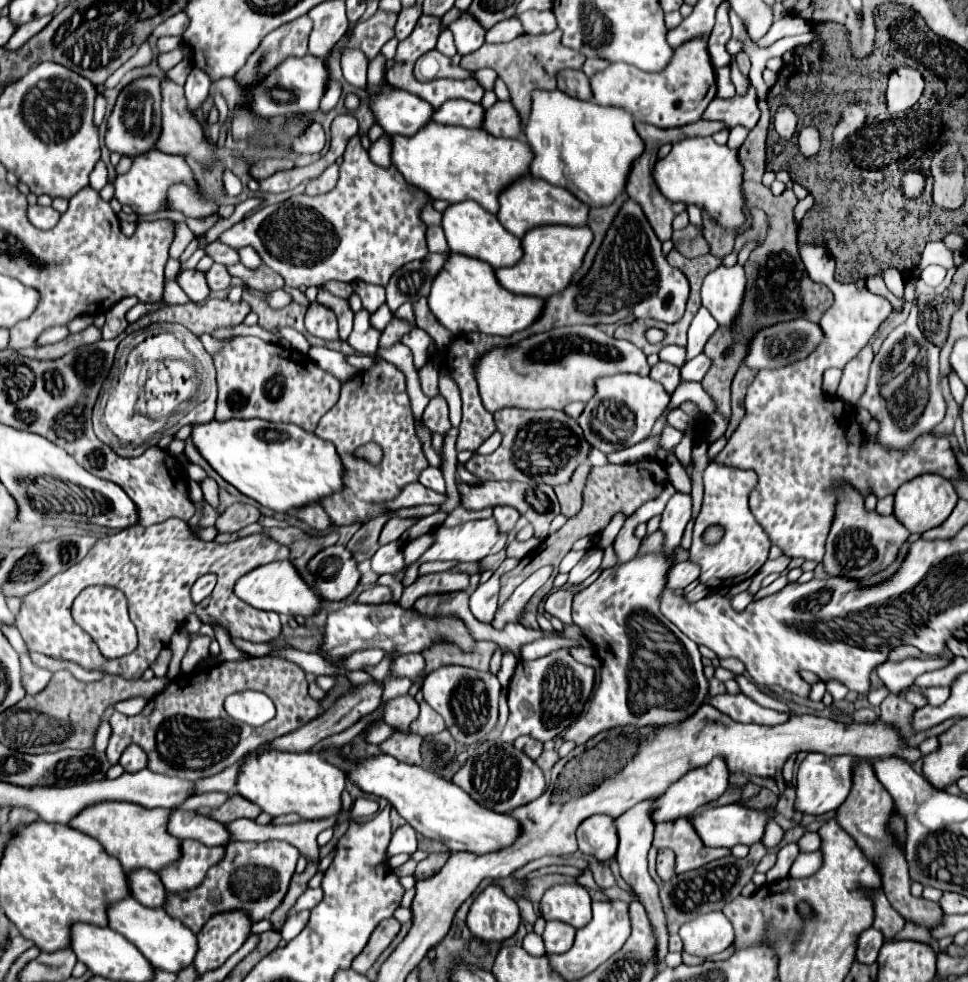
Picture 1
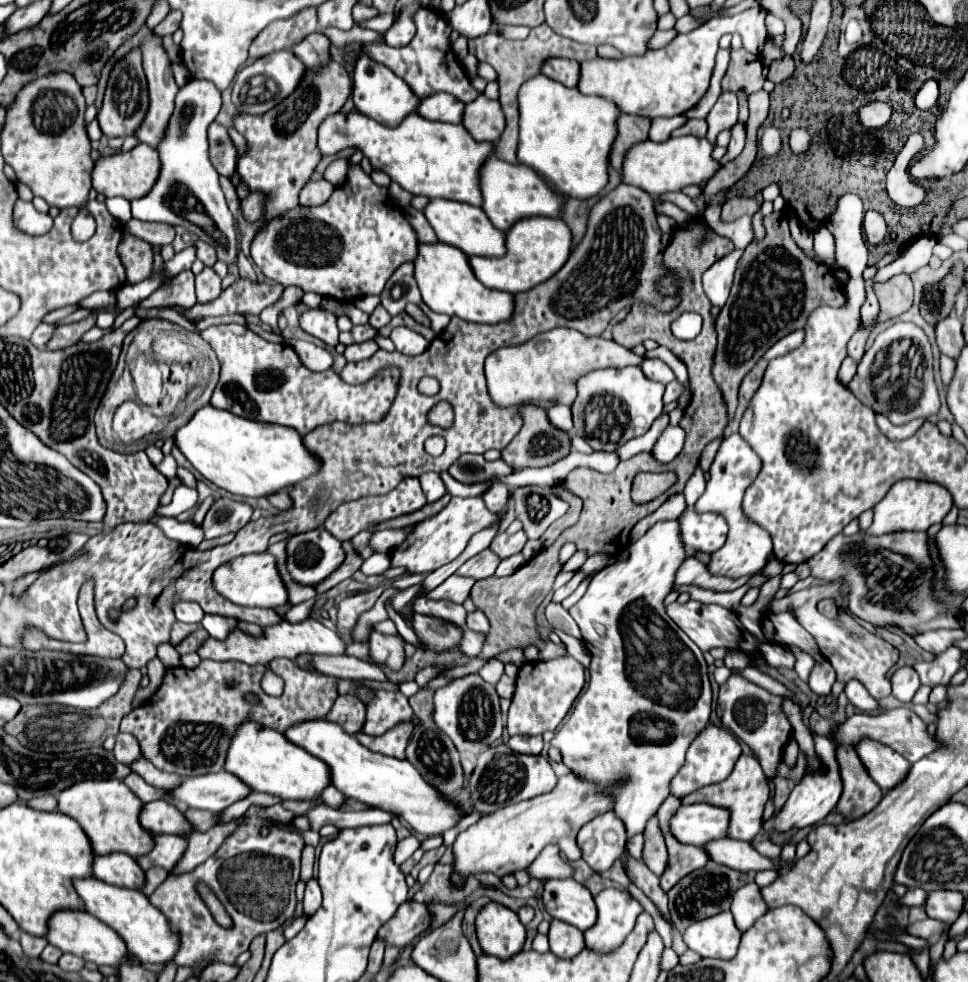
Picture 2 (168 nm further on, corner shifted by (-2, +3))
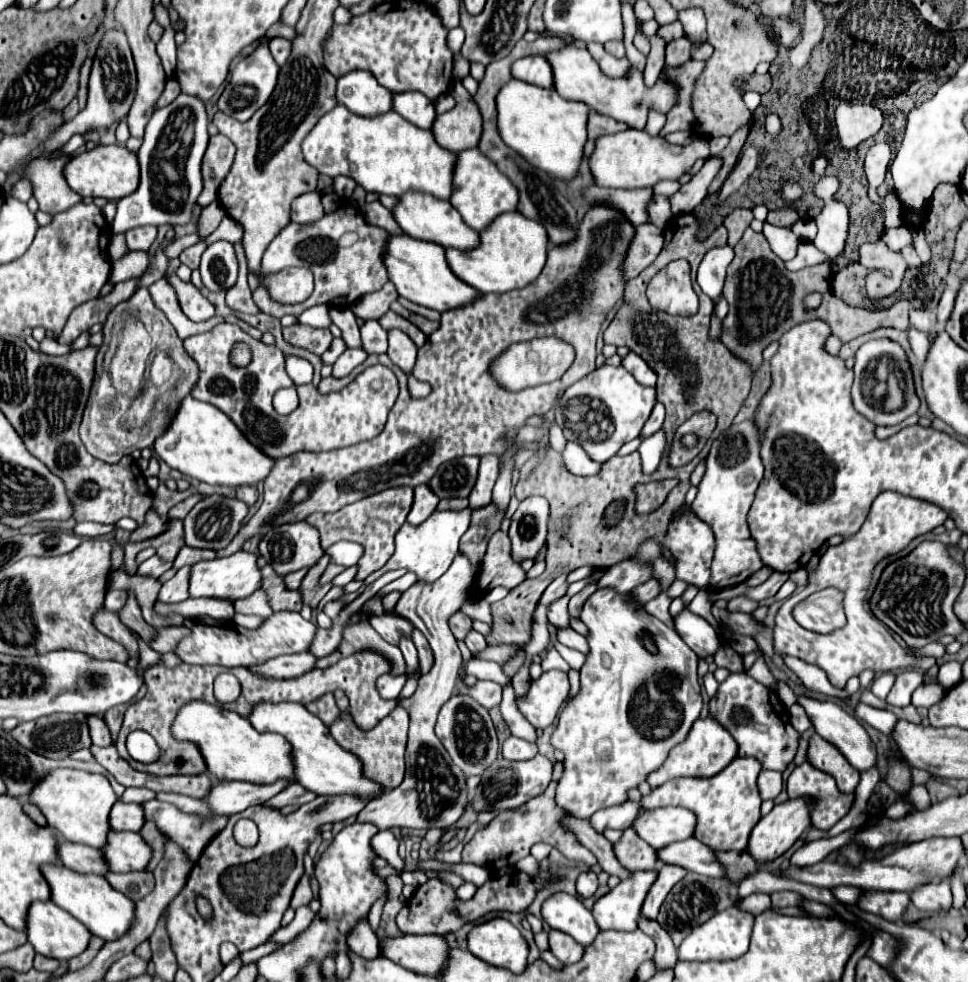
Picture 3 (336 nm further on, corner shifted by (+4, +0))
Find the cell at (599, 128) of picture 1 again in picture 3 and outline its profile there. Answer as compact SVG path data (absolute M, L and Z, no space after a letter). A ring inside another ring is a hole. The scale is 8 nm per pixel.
M512 78L506 86L502 86L502 90L498 92L498 132L502 136L502 140L514 150L518 152L524 160L528 160L534 168L554 176L556 180L562 182L570 182L578 176L580 170L580 162L584 156L584 144L588 140L588 116L590 116L590 108L584 102L570 102L564 100L554 88L540 88L522 80Z

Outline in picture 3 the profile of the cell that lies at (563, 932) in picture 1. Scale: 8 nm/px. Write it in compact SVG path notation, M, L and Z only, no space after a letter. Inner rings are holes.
M550 930L550 952L562 962L562 964L574 964L582 958L584 946L578 944L572 936L566 936L560 930Z

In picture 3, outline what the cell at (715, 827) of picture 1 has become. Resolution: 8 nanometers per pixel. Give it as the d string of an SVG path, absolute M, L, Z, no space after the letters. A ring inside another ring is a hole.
M654 808L646 810L644 816L634 820L634 830L656 850L666 848L668 844L688 840L696 830L696 816L686 808Z

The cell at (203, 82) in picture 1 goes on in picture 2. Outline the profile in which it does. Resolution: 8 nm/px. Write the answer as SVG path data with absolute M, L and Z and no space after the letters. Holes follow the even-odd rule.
M202 79L188 81L176 95L174 113L166 125L164 137L156 147L160 153L160 177L156 185L142 197L130 201L132 217L148 223L170 223L186 227L198 239L214 245L218 261L236 265L236 231L234 219L218 185L218 173L208 159L208 125L216 119L222 99L216 85Z

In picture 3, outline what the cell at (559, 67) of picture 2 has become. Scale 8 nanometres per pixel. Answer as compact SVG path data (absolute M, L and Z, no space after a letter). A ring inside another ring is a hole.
M528 56L522 60L516 60L514 68L514 78L542 86L542 88L554 88L554 74L552 66L544 56Z

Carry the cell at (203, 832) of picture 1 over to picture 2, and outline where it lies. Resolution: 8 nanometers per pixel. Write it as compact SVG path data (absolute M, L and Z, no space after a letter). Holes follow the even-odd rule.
M164 801L144 803L144 809L140 809L140 825L144 825L144 829L150 829L154 835L160 835L160 833L184 835L190 831L190 825L184 819L184 815L176 807Z

